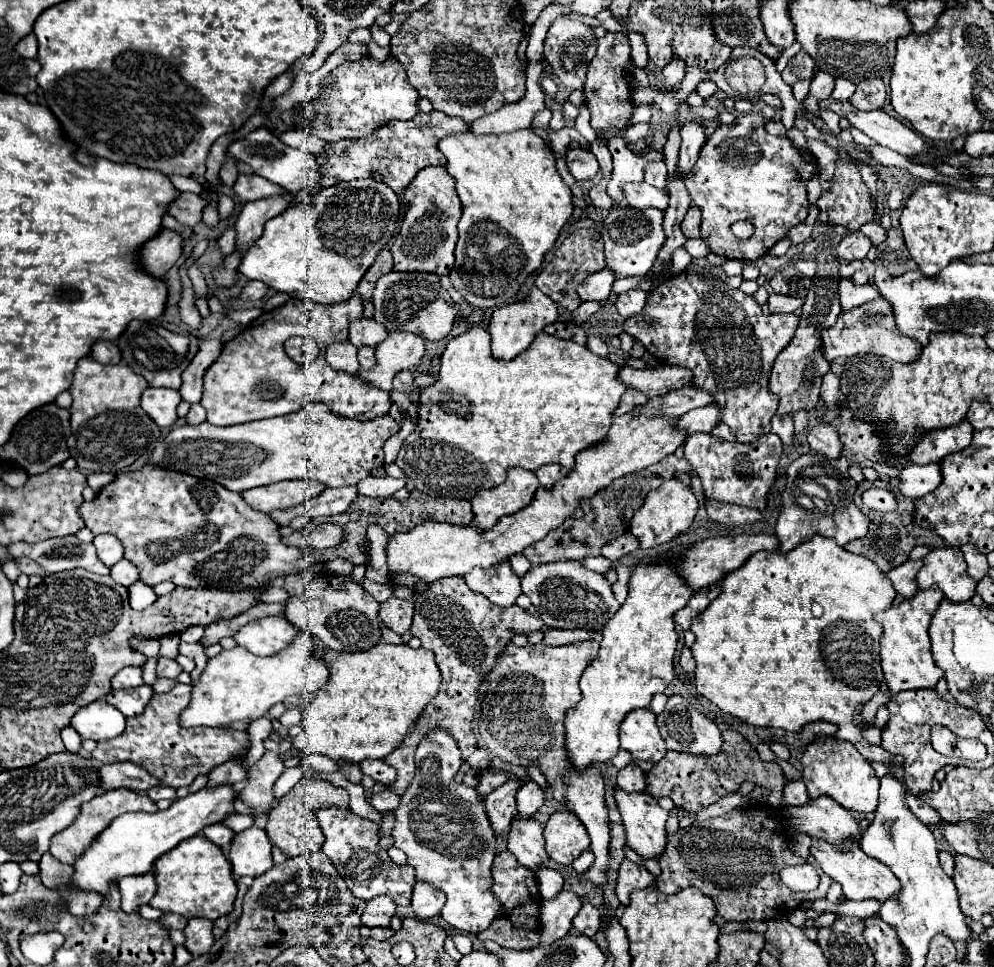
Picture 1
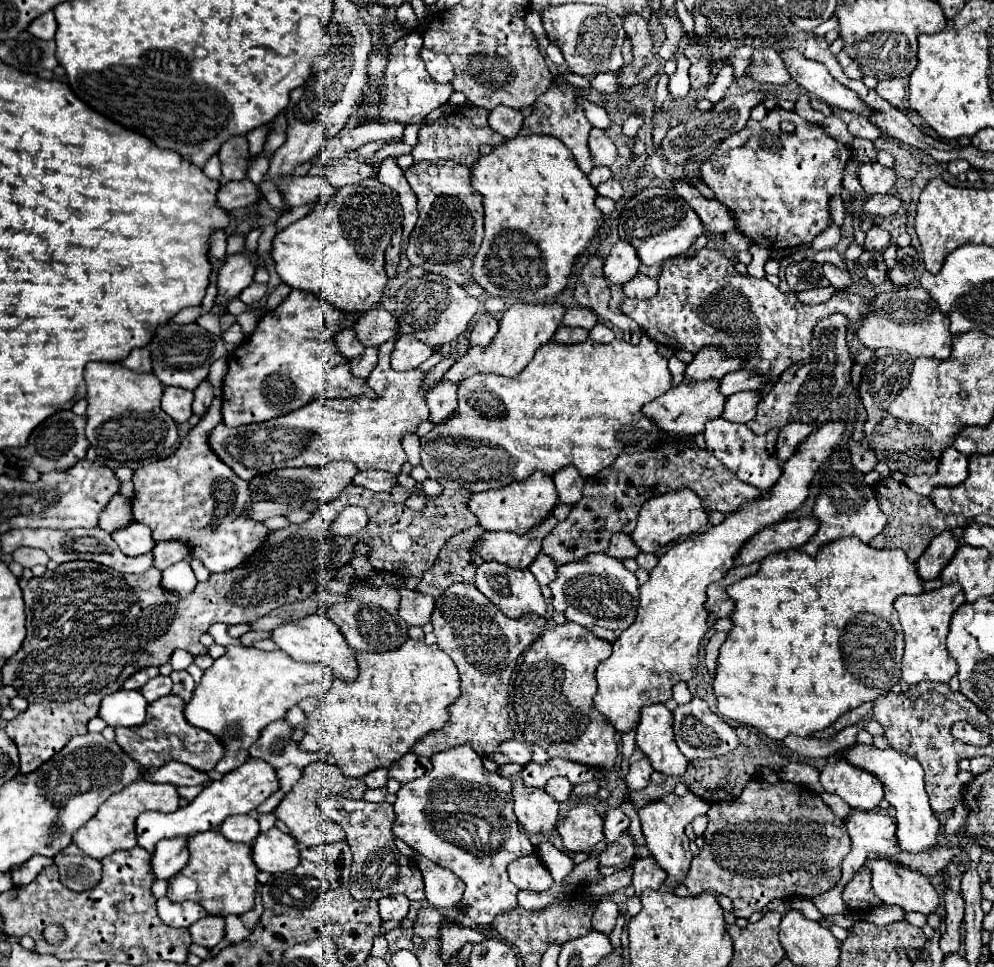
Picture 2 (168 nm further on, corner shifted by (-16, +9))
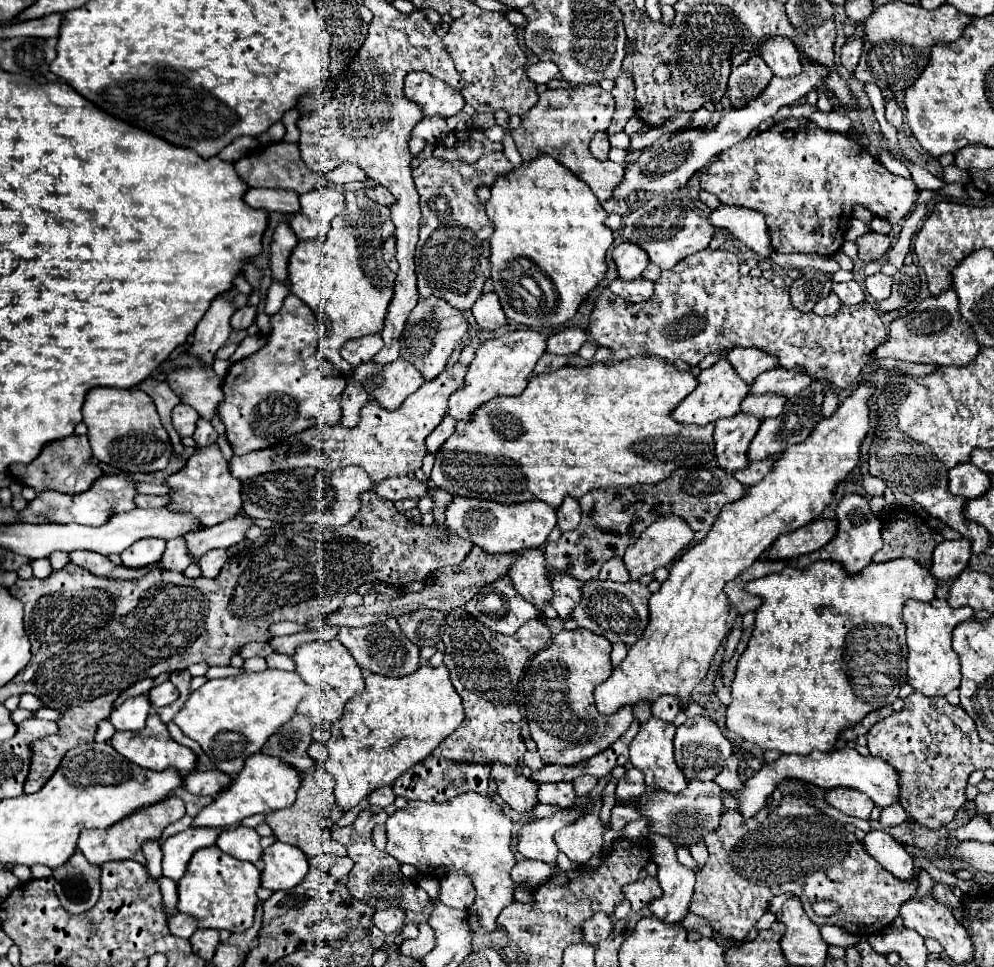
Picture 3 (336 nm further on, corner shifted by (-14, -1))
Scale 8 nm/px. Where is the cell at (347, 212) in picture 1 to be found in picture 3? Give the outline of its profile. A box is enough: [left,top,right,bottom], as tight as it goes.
[290,190,396,373]

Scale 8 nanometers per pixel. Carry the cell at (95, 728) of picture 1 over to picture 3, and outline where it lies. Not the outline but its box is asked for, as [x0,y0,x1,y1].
[110,696,152,730]

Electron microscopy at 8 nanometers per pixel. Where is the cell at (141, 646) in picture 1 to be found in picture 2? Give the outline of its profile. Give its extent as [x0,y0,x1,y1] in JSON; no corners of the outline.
[170,650,192,670]

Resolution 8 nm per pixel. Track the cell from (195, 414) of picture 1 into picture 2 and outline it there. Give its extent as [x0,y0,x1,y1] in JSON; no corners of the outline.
[130,398,274,574]

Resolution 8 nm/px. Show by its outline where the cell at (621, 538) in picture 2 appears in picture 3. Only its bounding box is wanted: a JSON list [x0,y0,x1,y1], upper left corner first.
[598,558,630,582]

